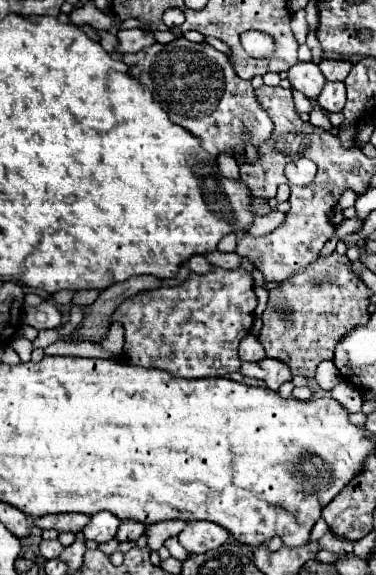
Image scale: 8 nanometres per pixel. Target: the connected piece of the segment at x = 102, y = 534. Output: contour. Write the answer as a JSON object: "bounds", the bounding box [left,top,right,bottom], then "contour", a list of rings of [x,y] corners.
{"bounds":[82,511,120,543],"contour":[[[100,511],[100,513],[92,515],[90,523],[84,527],[82,533],[86,539],[92,539],[96,543],[108,543],[110,539],[116,537],[118,525],[120,525],[120,519],[116,515]]]}

